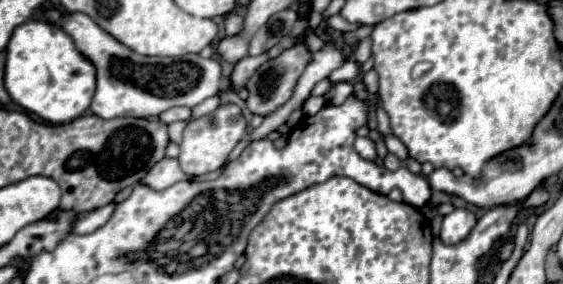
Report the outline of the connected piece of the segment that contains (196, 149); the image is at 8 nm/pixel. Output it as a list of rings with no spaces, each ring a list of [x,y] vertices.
[[[221,104],[213,114],[199,120],[191,120],[183,132],[181,154],[179,154],[179,164],[183,172],[201,176],[201,174],[217,170],[227,160],[235,144],[243,138],[245,128],[247,128],[247,122],[241,114],[241,108],[235,104]]]

